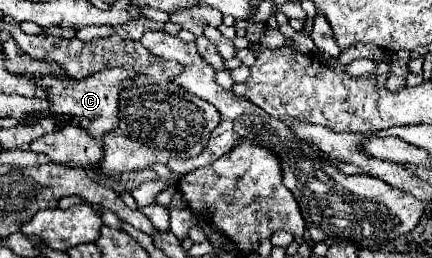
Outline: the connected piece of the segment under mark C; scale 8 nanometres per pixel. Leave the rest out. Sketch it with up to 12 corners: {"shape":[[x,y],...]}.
{"shape":[[126,69],[82,81],[42,77],[50,115],[78,119],[94,139],[118,127]]}

